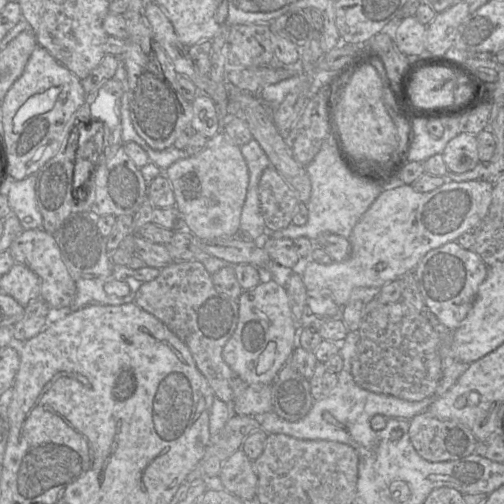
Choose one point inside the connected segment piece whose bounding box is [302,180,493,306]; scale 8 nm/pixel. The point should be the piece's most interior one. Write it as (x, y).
(401, 225)

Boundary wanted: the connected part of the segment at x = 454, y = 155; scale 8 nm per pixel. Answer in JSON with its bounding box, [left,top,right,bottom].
[442,132,480,173]

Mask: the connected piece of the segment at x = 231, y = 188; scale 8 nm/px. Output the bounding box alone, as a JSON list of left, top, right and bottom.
[166,130,248,239]

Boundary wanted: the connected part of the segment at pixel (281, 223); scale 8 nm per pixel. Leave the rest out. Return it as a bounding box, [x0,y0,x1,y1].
[258,165,299,231]

